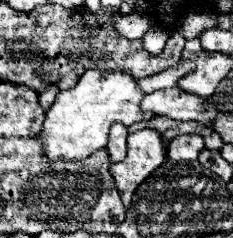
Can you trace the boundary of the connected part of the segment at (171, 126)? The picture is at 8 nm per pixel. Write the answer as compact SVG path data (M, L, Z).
M155 116L153 120L147 120L147 122L137 122L137 124L131 124L129 126L129 132L135 132L135 130L141 130L141 128L153 128L157 130L165 142L169 142L171 138L175 138L177 134L183 134L183 132L175 132L175 122L167 116Z

